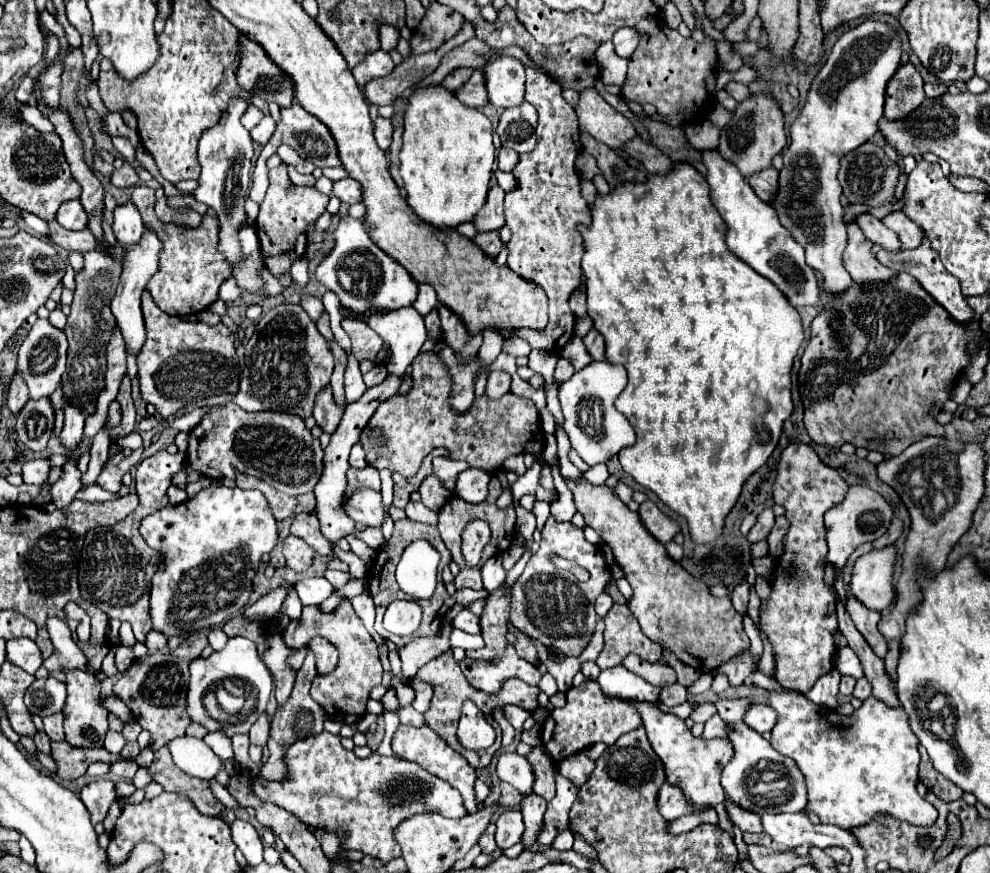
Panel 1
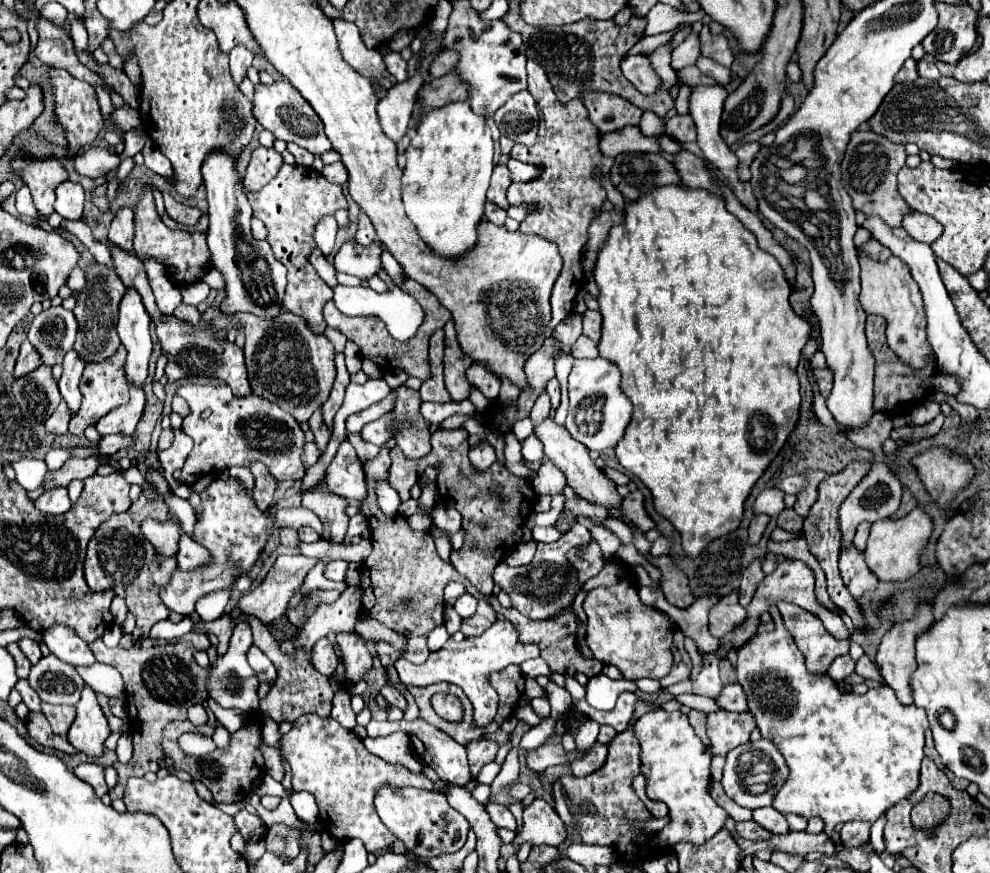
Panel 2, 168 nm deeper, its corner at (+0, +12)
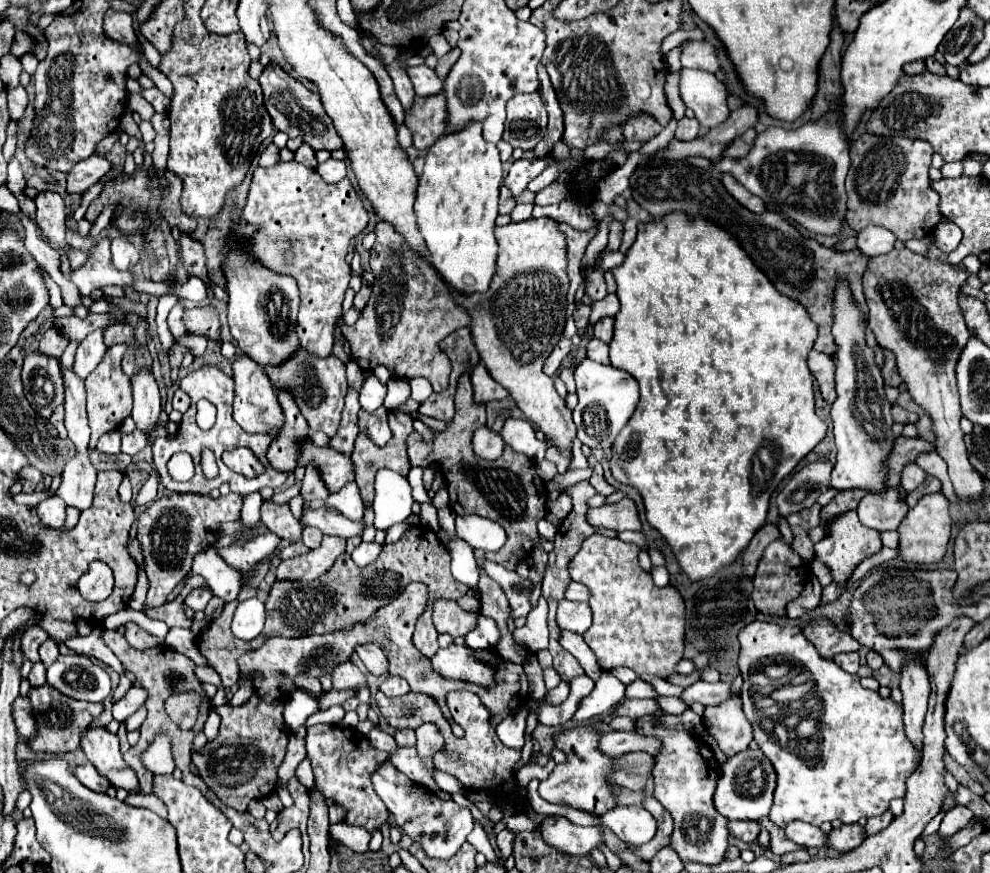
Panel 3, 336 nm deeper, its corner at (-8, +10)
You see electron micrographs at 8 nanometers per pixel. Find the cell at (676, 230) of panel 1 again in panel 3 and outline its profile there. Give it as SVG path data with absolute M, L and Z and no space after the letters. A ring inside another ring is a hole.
M665 215L651 223L641 223L637 227L635 243L631 245L623 265L613 269L617 279L617 297L621 301L621 309L615 315L615 335L609 343L611 347L611 365L627 371L639 381L641 399L637 409L625 429L613 443L611 457L611 475L619 483L627 483L635 487L643 499L647 521L653 529L657 529L665 541L671 545L671 551L679 563L679 567L687 573L691 581L699 581L715 575L721 567L731 565L739 553L749 545L751 537L765 525L765 517L769 511L769 499L773 491L779 487L785 475L789 475L795 465L817 447L817 443L827 435L827 425L817 417L813 403L813 375L807 367L807 355L813 349L817 339L817 327L807 317L803 305L779 295L771 281L753 265L749 255L739 249L739 243L731 233L719 229L707 219L687 217L687 215Z

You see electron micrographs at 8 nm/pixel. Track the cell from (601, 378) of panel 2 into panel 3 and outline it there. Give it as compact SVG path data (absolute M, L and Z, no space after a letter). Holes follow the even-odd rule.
M583 359L575 369L575 383L577 383L577 397L579 397L579 403L573 409L577 439L589 445L591 449L597 447L609 449L637 407L639 401L637 381L623 369L615 369L613 365L601 365L591 359Z

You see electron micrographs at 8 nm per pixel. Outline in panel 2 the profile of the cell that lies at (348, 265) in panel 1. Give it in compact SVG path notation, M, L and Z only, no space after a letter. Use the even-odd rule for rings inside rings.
M355 239L343 243L341 249L337 251L335 259L333 259L335 269L341 271L341 273L347 273L347 275L355 275L355 277L359 277L363 281L371 279L373 263L371 263L369 251L365 251L365 249L375 249L375 275L377 275L377 259L383 253L383 247L381 247L379 241L373 241L369 247L359 245ZM377 251L379 251L379 255L377 255Z

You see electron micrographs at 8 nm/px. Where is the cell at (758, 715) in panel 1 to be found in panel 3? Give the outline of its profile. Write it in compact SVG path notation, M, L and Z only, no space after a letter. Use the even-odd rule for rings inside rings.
M697 681L693 683L691 687L687 687L683 693L681 693L681 701L689 707L693 703L703 703L703 705L717 705L721 701L725 701L731 691L729 691L731 683L723 683L723 681L717 681L717 683L707 683L707 681Z

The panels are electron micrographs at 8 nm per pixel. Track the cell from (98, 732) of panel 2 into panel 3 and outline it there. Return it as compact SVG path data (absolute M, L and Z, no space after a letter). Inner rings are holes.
M103 727L91 729L81 737L81 749L85 751L91 765L107 777L111 787L125 789L139 793L139 779L135 771L123 761L119 753L119 739L117 735L107 733Z

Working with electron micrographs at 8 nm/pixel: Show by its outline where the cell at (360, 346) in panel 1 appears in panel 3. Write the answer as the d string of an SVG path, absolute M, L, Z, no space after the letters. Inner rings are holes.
M379 221L373 231L377 241L371 249L371 273L375 275L371 297L357 323L343 327L343 337L351 347L351 359L363 371L385 365L391 375L403 379L425 377L433 385L433 391L439 393L447 387L451 373L451 361L439 349L439 341L459 327L467 327L471 317L455 303L451 291L427 259L415 255L391 223Z

